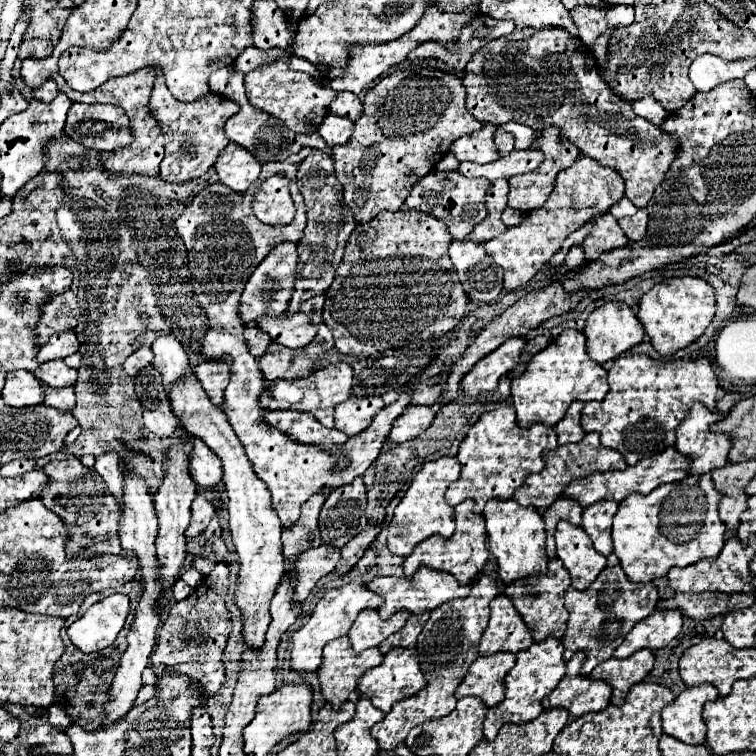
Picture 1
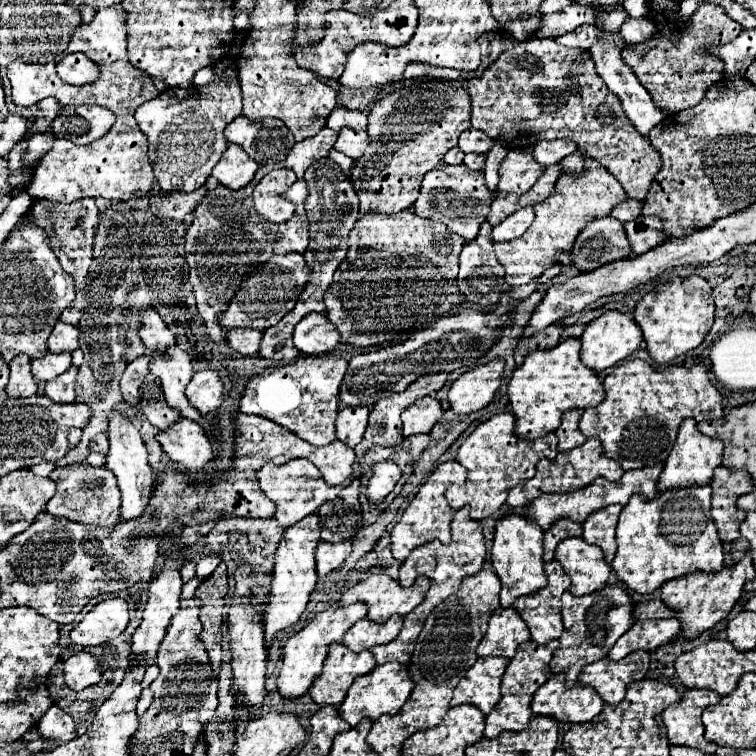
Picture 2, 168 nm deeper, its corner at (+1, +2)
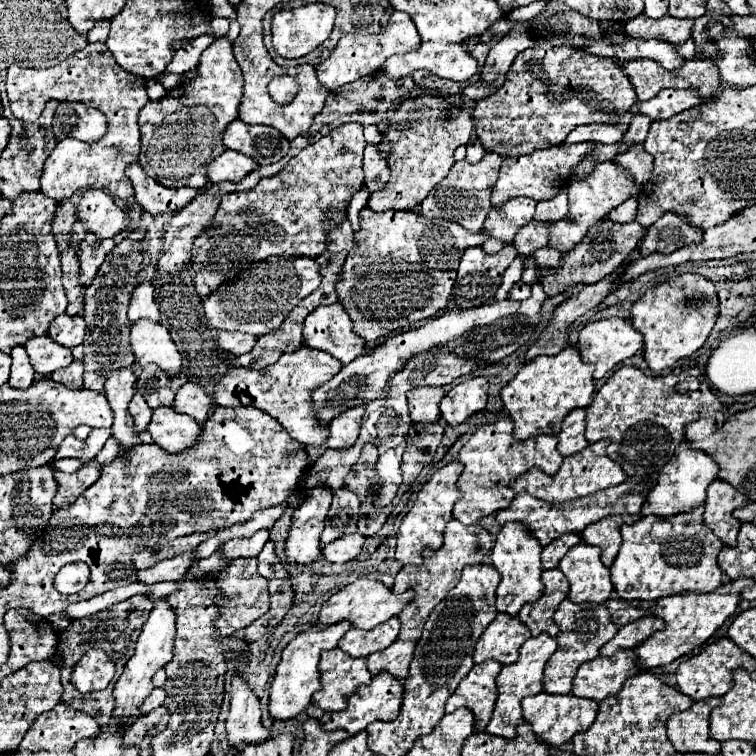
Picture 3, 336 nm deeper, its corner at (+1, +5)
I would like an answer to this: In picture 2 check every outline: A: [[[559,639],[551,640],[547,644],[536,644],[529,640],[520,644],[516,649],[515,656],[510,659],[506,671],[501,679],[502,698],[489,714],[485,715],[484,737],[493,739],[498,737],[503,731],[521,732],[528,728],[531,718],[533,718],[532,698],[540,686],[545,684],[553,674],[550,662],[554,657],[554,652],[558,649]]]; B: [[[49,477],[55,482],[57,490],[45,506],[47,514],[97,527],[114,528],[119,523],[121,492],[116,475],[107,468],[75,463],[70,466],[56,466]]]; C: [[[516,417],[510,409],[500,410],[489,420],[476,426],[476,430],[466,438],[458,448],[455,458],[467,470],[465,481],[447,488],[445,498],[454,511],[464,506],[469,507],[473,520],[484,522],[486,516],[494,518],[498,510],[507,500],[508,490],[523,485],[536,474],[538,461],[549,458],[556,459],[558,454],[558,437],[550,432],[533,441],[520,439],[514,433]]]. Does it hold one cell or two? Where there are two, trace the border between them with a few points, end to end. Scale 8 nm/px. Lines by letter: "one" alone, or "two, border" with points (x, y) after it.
A: one
B: one
C: one

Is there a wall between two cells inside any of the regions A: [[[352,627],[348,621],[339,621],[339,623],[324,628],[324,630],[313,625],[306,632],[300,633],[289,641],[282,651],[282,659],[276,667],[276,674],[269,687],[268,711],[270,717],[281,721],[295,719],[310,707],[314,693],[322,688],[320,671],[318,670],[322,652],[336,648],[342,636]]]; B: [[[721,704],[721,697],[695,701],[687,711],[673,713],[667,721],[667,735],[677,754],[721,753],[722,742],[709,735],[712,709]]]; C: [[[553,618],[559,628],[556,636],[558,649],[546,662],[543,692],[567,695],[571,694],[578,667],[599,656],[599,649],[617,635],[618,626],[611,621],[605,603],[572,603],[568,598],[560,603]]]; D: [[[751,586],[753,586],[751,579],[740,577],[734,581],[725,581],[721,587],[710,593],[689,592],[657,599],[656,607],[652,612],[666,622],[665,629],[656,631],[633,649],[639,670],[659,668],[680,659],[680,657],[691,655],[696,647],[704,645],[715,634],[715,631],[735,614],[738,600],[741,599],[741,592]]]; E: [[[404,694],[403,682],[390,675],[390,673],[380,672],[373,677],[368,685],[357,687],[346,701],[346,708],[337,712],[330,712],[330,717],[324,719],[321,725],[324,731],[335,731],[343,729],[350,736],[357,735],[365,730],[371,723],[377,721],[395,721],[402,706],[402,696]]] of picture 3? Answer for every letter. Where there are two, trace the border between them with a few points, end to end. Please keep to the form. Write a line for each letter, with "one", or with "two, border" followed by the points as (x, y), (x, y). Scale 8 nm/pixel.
A: one
B: one
C: one
D: one
E: one

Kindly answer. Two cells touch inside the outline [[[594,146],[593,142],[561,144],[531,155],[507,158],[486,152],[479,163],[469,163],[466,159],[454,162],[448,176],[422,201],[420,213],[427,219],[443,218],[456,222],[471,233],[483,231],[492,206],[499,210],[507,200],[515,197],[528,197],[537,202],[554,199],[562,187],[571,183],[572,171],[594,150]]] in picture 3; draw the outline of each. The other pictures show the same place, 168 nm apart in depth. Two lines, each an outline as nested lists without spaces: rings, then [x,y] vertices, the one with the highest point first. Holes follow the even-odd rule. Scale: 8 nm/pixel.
[[[593,142],[568,146],[561,144],[535,151],[531,155],[503,158],[499,177],[491,193],[492,206],[499,210],[507,200],[515,197],[528,197],[537,202],[554,199],[562,187],[571,183],[572,171],[594,150],[594,146]]]
[[[486,152],[479,163],[469,163],[466,159],[454,162],[448,176],[435,185],[421,204],[421,215],[427,219],[443,218],[456,222],[471,233],[483,231],[483,225],[491,210],[491,193],[499,177],[503,158],[496,153]]]

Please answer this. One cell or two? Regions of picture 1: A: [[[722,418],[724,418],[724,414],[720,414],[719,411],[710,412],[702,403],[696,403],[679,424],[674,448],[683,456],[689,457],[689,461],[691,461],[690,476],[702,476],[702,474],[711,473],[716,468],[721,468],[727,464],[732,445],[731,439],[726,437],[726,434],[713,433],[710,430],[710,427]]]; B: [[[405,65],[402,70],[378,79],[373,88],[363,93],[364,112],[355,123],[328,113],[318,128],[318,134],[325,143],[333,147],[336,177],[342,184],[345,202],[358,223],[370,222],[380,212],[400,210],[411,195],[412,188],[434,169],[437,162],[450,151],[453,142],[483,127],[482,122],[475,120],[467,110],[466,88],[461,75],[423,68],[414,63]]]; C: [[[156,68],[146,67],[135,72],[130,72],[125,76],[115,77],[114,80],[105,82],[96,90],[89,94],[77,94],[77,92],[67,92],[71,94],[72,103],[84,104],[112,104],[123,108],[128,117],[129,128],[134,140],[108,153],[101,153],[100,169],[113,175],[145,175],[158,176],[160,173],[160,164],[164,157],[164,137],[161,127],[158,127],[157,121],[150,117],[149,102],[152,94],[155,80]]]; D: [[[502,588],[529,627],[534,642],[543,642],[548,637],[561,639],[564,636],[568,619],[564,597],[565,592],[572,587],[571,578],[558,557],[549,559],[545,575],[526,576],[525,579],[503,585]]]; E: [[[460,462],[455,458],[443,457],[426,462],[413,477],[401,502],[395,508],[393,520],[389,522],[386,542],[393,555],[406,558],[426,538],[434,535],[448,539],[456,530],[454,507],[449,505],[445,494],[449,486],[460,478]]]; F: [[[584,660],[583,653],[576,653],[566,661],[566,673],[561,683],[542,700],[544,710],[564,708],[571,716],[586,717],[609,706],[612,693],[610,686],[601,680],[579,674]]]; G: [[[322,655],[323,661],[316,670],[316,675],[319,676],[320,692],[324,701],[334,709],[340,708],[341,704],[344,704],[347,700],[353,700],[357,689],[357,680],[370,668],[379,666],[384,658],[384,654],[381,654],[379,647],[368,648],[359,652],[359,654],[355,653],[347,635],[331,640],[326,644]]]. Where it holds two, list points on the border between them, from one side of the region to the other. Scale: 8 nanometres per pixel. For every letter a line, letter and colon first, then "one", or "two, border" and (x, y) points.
A: one
B: two, border (354, 123), (351, 138), (348, 142), (333, 147)
C: one
D: one
E: one
F: one
G: one

